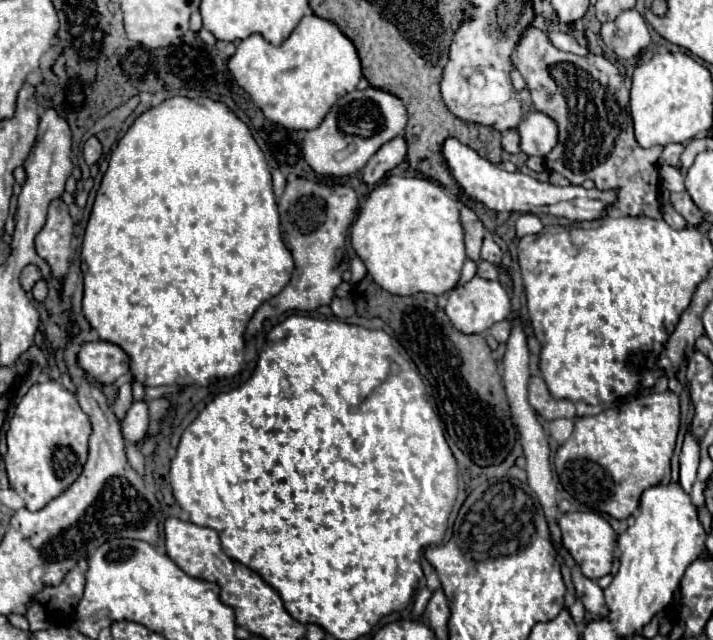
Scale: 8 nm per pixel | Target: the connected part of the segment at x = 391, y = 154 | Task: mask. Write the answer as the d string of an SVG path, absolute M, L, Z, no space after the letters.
M396 136L394 140L386 142L370 160L368 164L364 166L362 170L362 180L368 184L368 186L374 186L378 184L392 168L396 168L406 156L406 144L404 144L404 138L402 136Z

